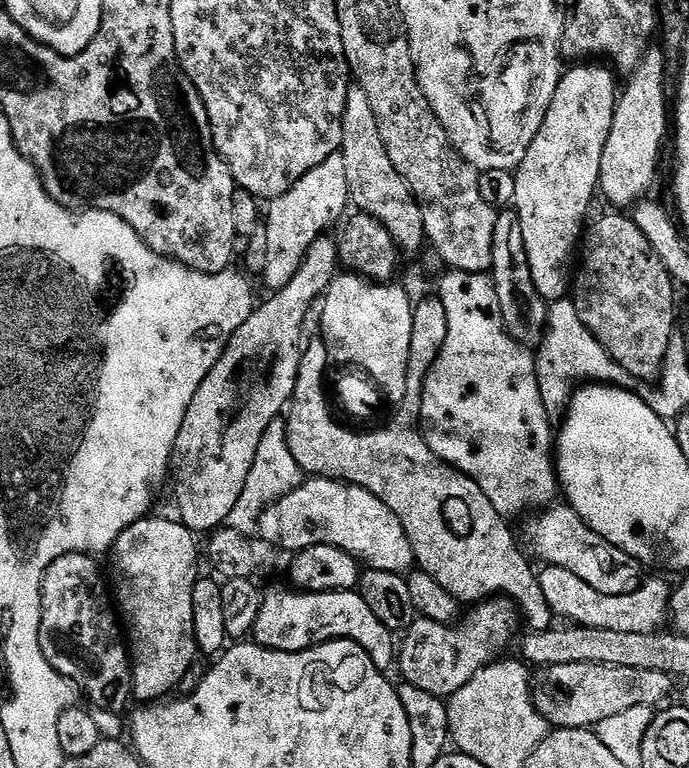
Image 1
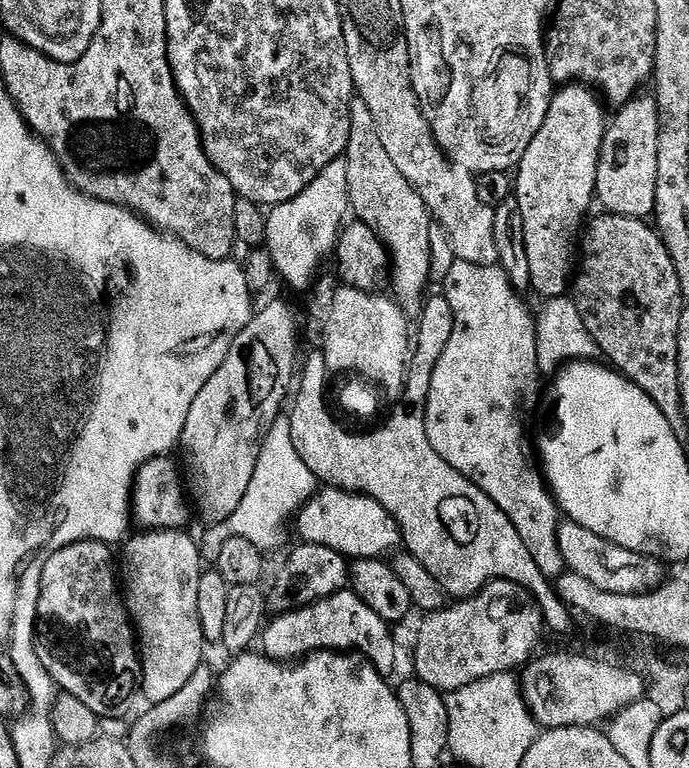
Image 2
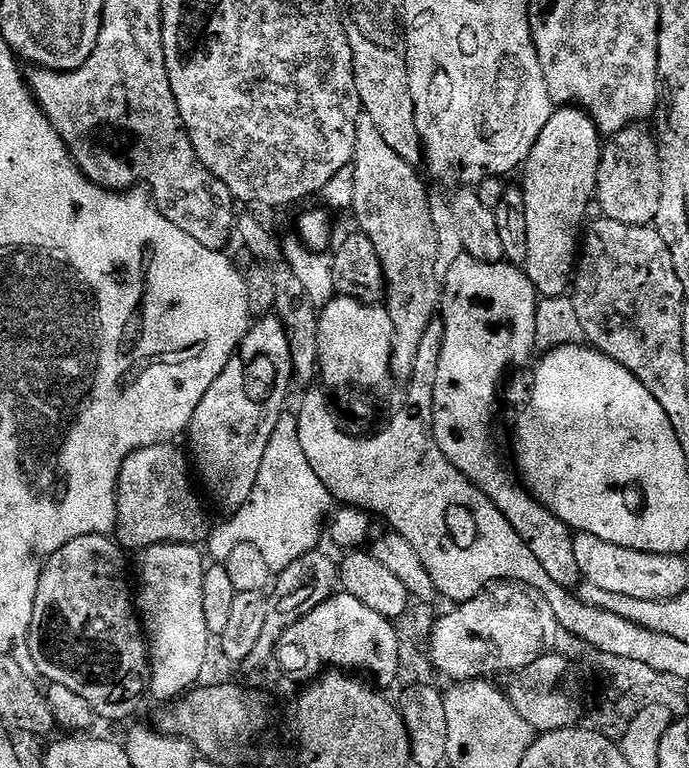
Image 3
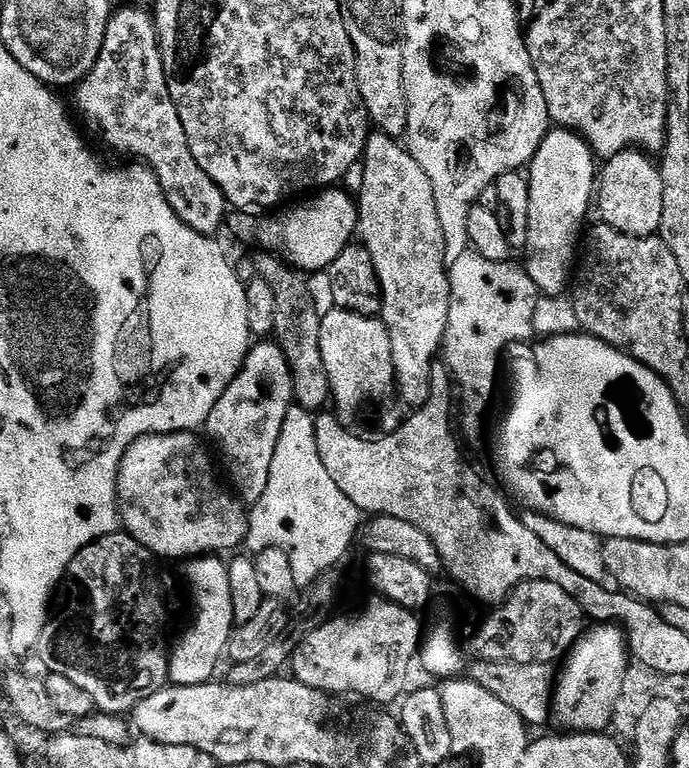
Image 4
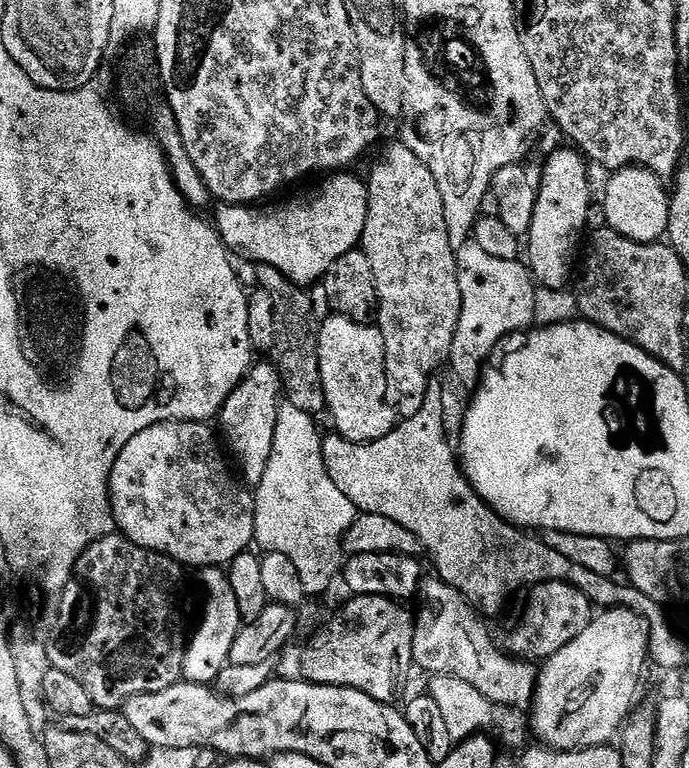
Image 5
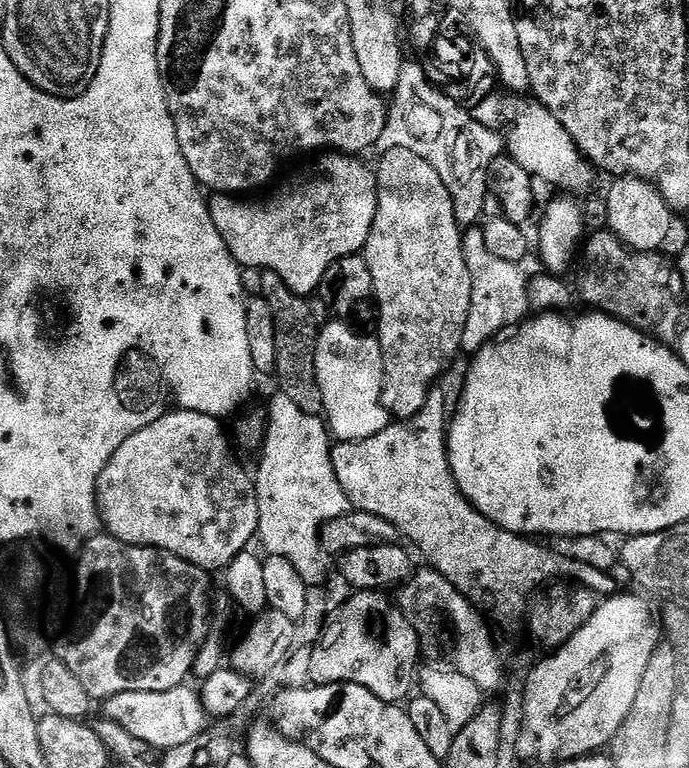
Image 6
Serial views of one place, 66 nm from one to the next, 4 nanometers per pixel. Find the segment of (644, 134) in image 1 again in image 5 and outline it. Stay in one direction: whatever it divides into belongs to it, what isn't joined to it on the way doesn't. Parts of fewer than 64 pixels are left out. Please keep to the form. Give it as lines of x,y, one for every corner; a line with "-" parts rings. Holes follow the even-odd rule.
617,168
604,188
602,201
606,208
607,227
636,243
655,244
668,234
670,192
665,181
648,168

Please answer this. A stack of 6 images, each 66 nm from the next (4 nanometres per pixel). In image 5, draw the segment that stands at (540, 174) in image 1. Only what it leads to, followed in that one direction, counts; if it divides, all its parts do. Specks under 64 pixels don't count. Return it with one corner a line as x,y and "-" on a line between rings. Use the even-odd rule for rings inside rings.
567,147
558,149
544,164
544,177
538,180
536,190
534,222
530,222
526,237
526,264
533,281
542,288
569,287
574,276
574,265
586,236
586,210
590,203
589,165
575,147

